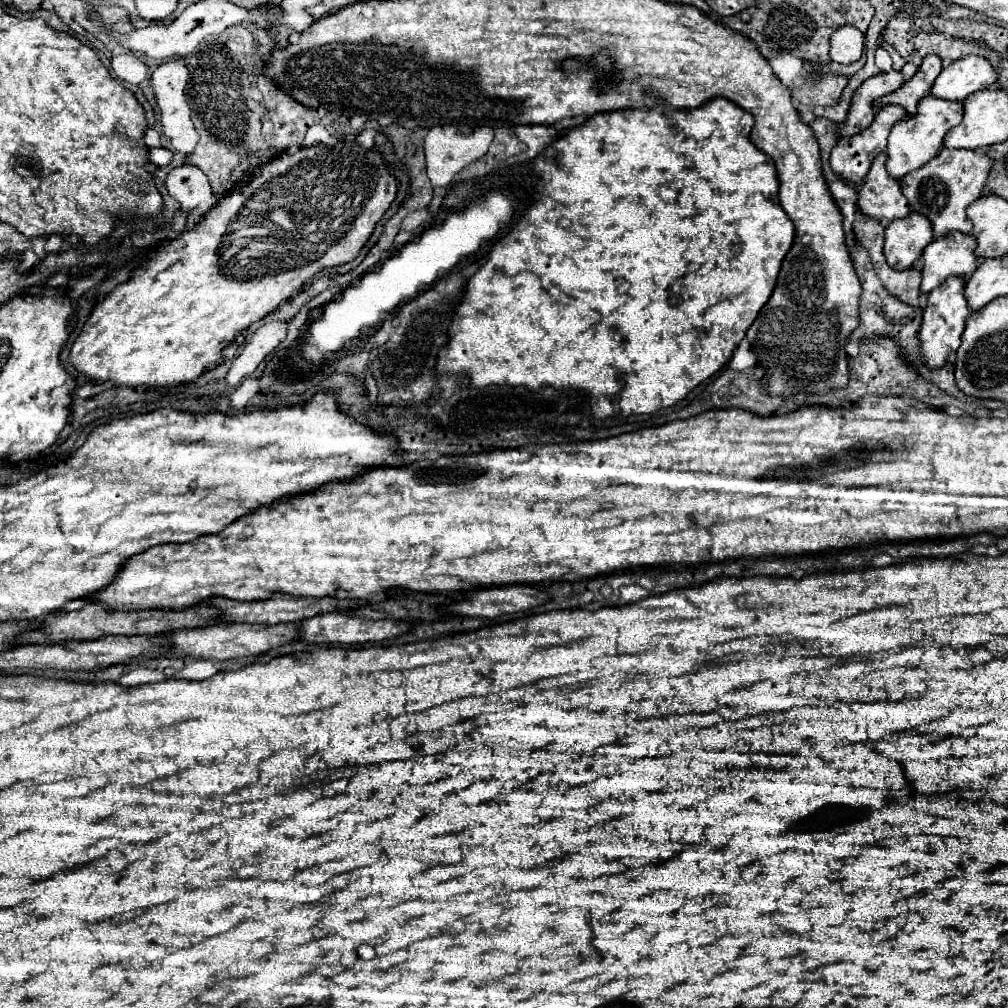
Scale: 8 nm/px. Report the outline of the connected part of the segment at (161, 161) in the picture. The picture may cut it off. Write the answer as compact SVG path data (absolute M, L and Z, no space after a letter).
M164 147L150 149L150 161L152 161L154 165L158 165L158 167L166 167L166 165L170 165L172 155L174 155L174 153L168 151L168 149L164 149Z

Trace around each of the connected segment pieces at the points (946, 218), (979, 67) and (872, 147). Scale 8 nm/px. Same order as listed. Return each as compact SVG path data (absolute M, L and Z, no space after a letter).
M942 149L924 167L904 175L900 179L900 187L904 197L910 201L912 211L932 221L934 239L944 237L946 233L952 231L960 231L968 235L972 231L972 221L966 217L966 207L982 195L990 167L992 161L986 153L968 151L968 149Z
M962 57L942 69L930 95L948 101L964 101L968 95L996 83L996 71L984 57Z
M886 105L882 107L876 115L874 115L874 121L870 127L866 127L864 131L860 131L858 135L850 137L850 139L840 139L838 145L832 149L832 155L830 155L830 167L834 171L836 177L840 177L842 181L846 183L852 183L852 185L858 185L858 181L862 181L872 165L872 159L876 155L880 155L886 147L886 139L888 139L888 133L892 129L892 125L900 119L904 119L906 113L902 111L902 107L896 107L896 105Z

